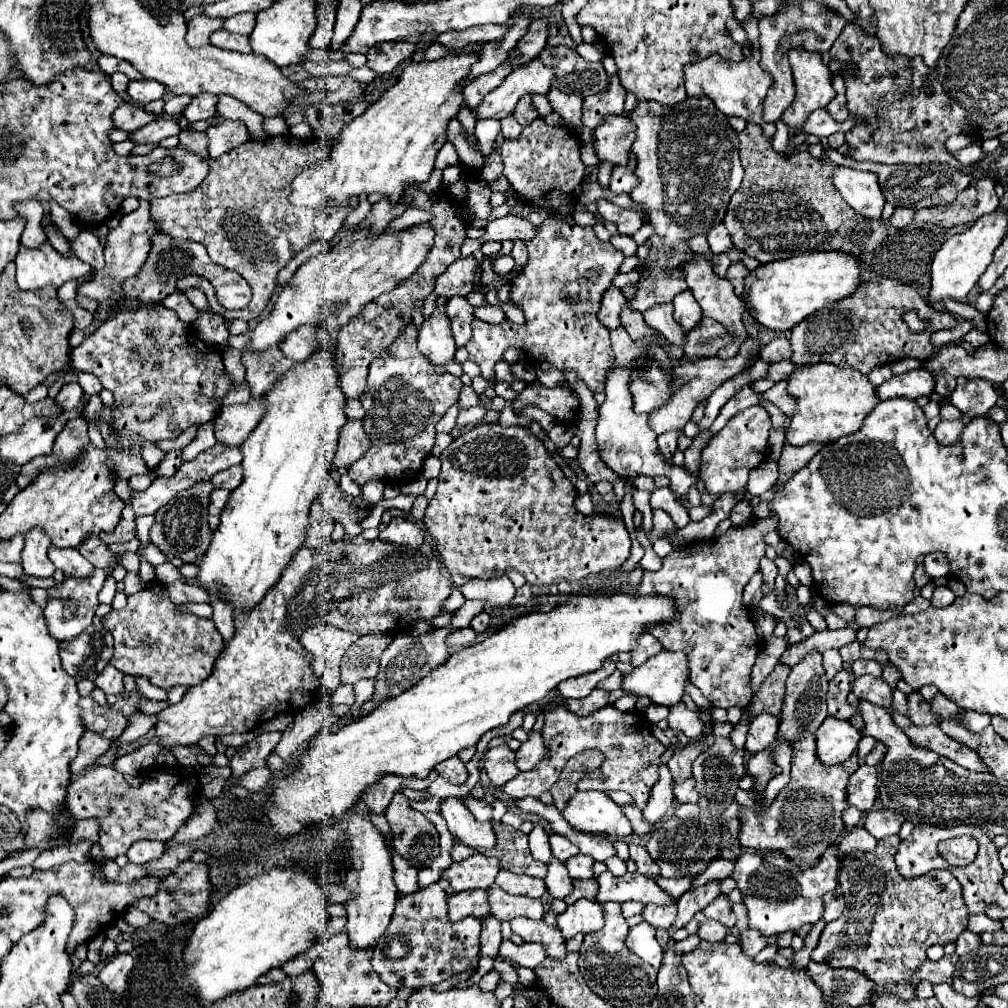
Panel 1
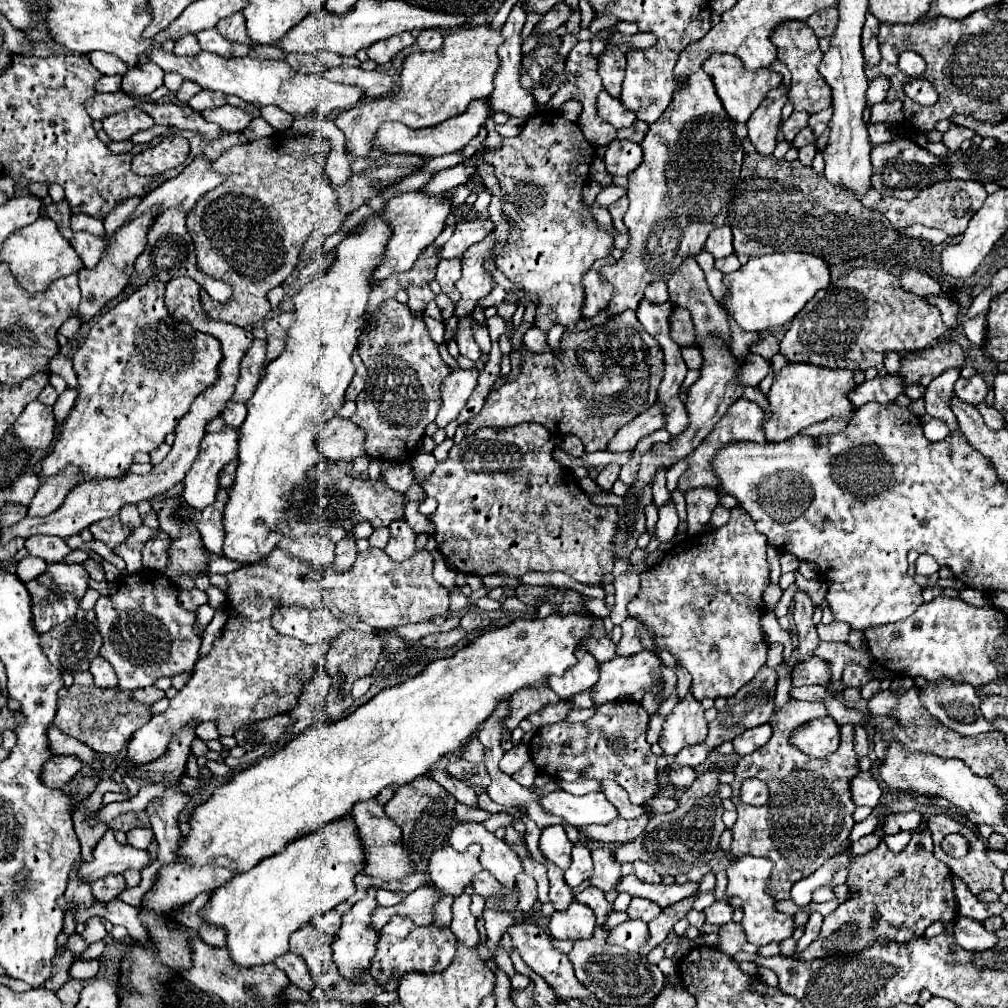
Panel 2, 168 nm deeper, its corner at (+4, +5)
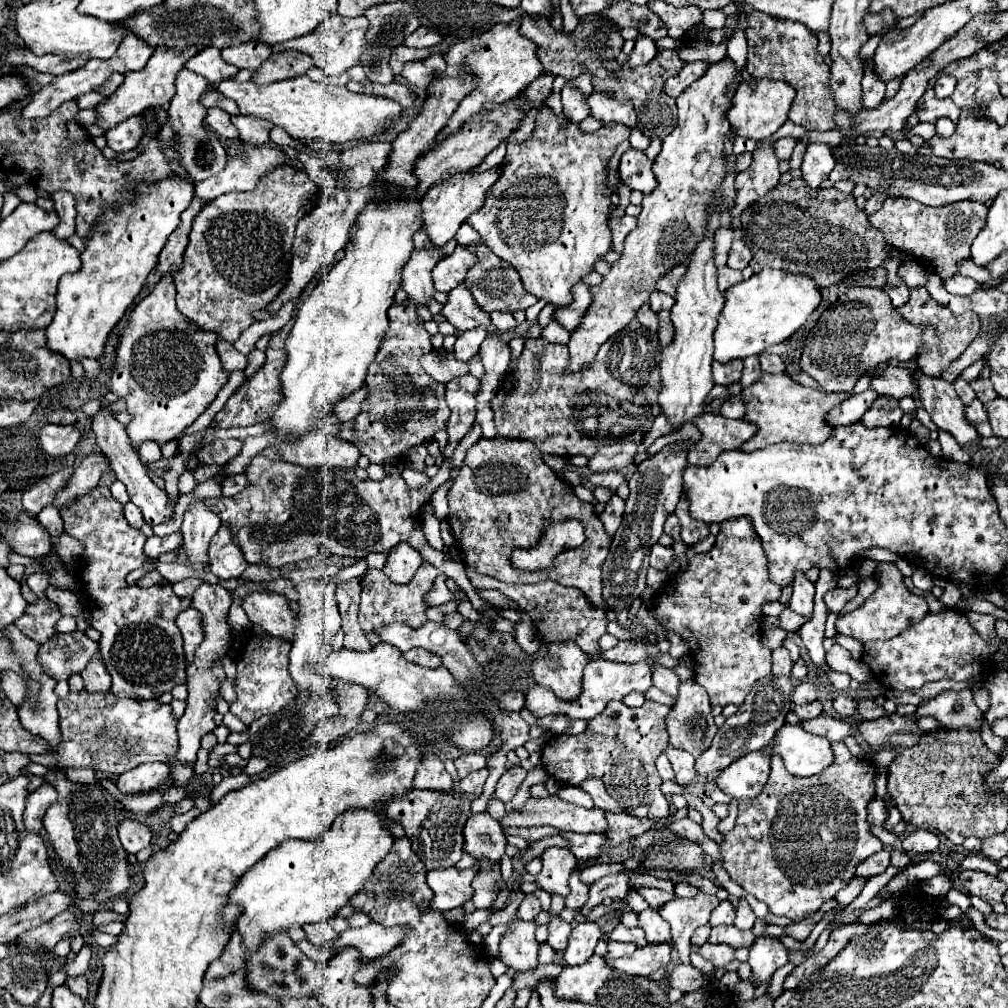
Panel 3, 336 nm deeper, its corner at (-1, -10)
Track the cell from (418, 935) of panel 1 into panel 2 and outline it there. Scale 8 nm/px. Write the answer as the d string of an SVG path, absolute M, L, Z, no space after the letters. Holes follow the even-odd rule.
M393 916L393 920L381 930L377 942L377 954L371 962L369 974L377 984L385 988L385 992L397 990L397 982L405 972L441 972L447 968L455 956L457 938L451 928L437 926L415 926L411 920L403 916Z

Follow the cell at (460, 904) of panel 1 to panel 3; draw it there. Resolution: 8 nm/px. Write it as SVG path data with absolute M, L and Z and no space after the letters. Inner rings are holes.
M370 923L366 927L348 929L348 931L340 933L334 949L340 951L342 947L354 945L360 951L362 959L370 961L370 959L382 957L382 955L390 953L394 947L398 947L402 943L402 939L406 937L406 933L410 933L408 927L384 927L380 923Z

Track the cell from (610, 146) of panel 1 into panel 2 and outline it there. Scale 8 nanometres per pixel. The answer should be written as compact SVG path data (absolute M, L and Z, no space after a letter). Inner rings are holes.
M605 90L599 92L597 96L597 116L609 122L611 126L619 128L629 128L635 122L635 116L631 110L627 110L619 98L609 96Z

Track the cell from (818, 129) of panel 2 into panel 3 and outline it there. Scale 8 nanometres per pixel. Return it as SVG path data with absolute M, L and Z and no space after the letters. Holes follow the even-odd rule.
M808 143L804 163L802 163L802 179L816 191L824 179L828 179L834 169L836 159L832 155L830 145L826 143Z

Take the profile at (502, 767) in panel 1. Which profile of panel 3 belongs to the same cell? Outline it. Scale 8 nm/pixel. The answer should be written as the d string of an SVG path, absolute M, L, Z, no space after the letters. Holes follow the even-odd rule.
M468 753L468 755L460 755L454 761L456 769L458 769L458 779L470 775L472 771L478 771L482 767L486 767L486 757L482 753Z

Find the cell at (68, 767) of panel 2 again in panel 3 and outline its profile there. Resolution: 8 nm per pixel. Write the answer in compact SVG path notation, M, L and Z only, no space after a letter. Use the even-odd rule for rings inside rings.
M42 783L38 787L38 791L34 791L30 797L28 797L28 803L26 803L26 815L24 815L24 823L26 823L26 829L28 831L42 831L42 821L44 821L44 813L46 809L58 801L58 791L48 785L48 783Z

